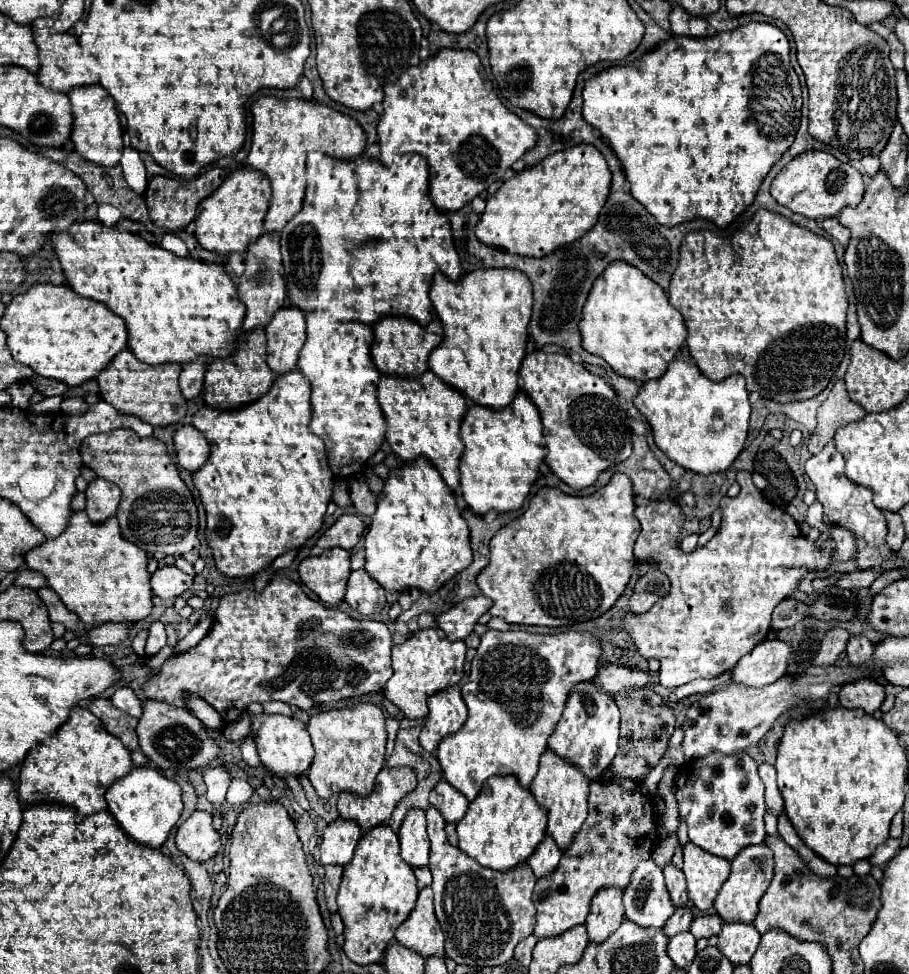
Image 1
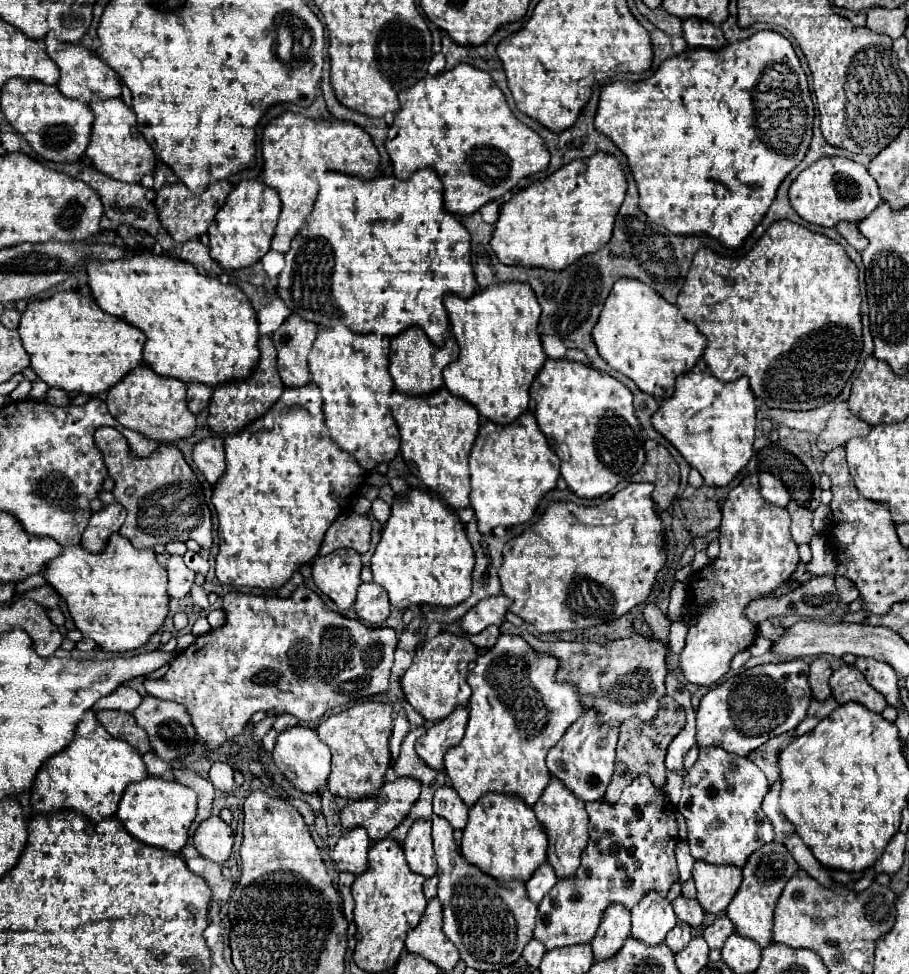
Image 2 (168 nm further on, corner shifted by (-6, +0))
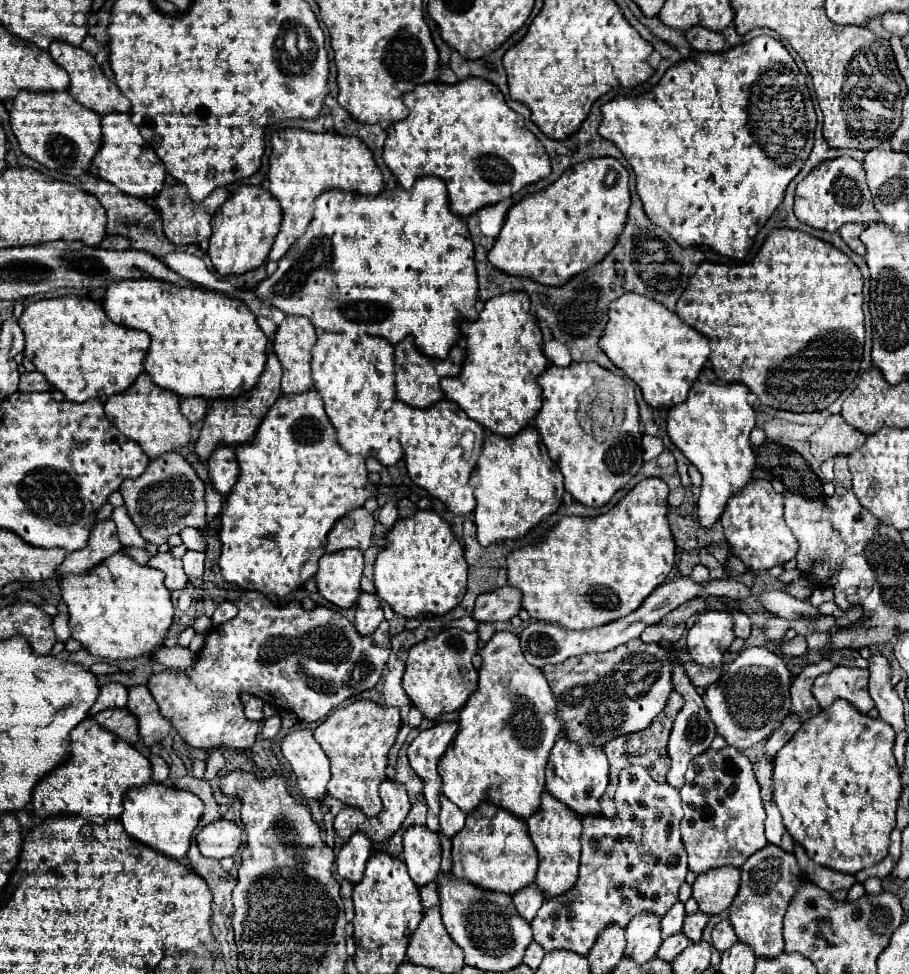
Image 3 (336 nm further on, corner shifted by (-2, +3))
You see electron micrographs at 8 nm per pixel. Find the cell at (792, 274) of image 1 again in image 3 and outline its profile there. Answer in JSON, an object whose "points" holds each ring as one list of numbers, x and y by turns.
{"points":[[773,229,751,263,701,263,677,301,677,315,709,339,711,363,721,381,743,383,763,405,783,411,827,409,853,383,863,359,863,275,859,267,831,243,795,229]]}

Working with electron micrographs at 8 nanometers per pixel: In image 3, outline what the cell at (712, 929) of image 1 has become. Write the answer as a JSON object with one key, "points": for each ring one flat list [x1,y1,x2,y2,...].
{"points":[[727,919,715,925,711,937,713,937,713,947,715,947,717,951,721,951,721,953,723,953,727,947,731,947,731,945,735,945,735,943,739,941,737,935,735,935,735,931,733,931,733,927,731,927,731,923,729,923]]}

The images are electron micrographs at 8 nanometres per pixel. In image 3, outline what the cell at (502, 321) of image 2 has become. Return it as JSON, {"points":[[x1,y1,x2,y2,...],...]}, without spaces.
{"points":[[503,293,483,305,477,321,461,325,467,337,467,355,457,377,443,377,441,389,473,421,479,421,489,433,513,437,525,429,541,409,541,389,537,377,549,367,541,349,543,337,529,313,527,293]]}

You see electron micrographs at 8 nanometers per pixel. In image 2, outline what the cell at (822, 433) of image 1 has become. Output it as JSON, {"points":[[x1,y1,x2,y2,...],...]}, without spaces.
{"points":[[845,400,837,402,833,414,827,420,825,430,817,436,817,448,821,452,829,452,837,446,845,446,845,442,855,436,867,436,869,430,871,426,861,418,857,418,849,410,849,404]]}

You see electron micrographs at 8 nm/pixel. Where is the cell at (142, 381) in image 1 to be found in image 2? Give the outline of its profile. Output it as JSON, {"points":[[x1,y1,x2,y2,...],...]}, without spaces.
{"points":[[139,364,107,392,107,406,111,416,115,416,115,420,129,430,141,432,159,442,179,440,189,438,195,430,195,414,187,408,185,392,187,384,183,380,179,382,173,378,163,378,147,364]]}

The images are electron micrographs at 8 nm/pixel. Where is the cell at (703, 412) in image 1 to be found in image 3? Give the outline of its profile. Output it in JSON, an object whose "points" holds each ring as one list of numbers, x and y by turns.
{"points":[[697,381,689,391,687,401,669,411,667,431,671,441,703,475,697,513,701,527,707,531,715,529,727,501,745,489,753,479,755,453,749,443,749,433,755,427,755,411,747,403,747,395,749,389,741,383,715,385]]}

